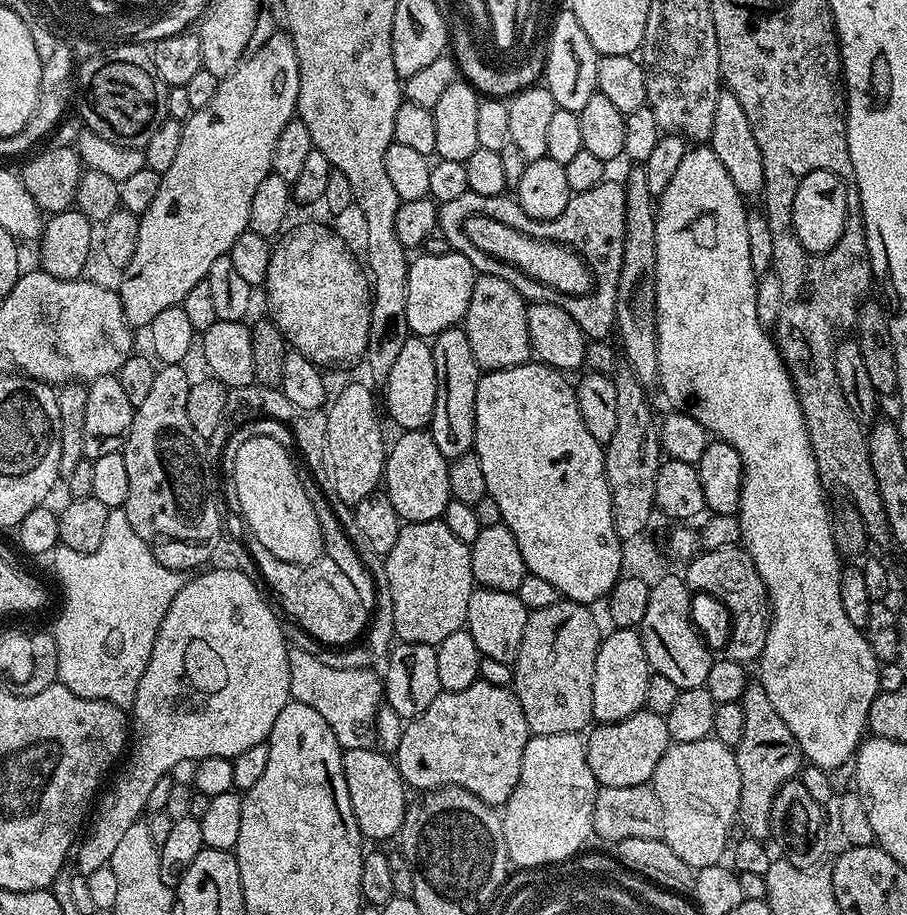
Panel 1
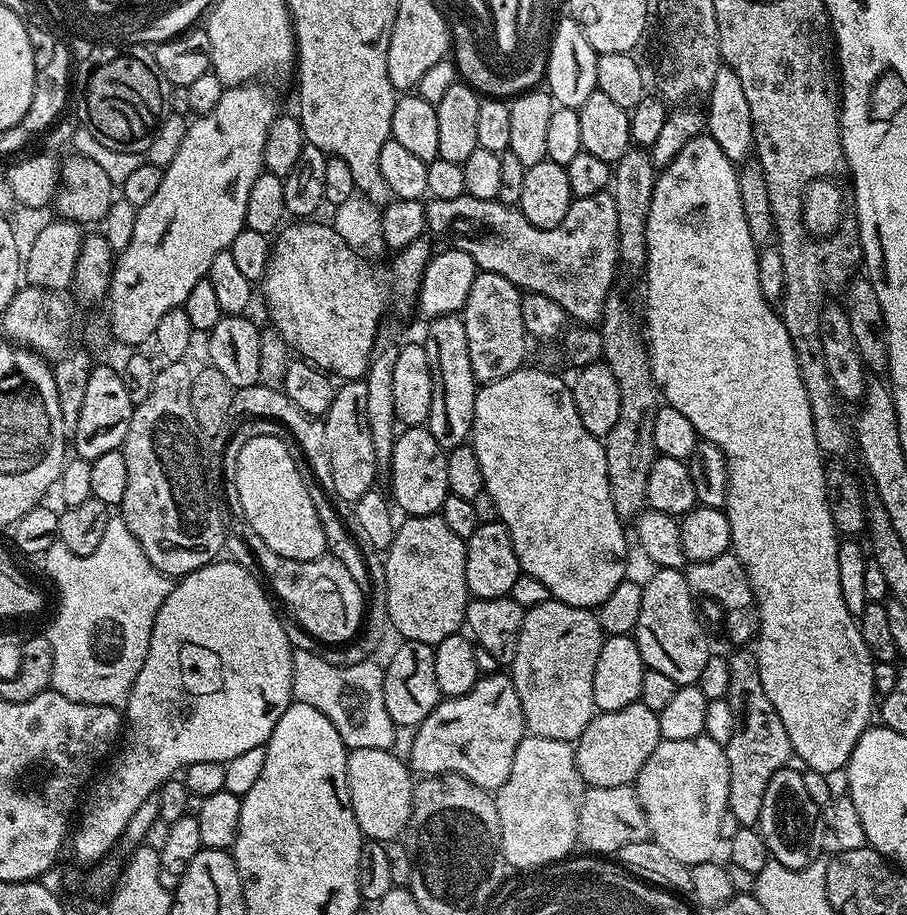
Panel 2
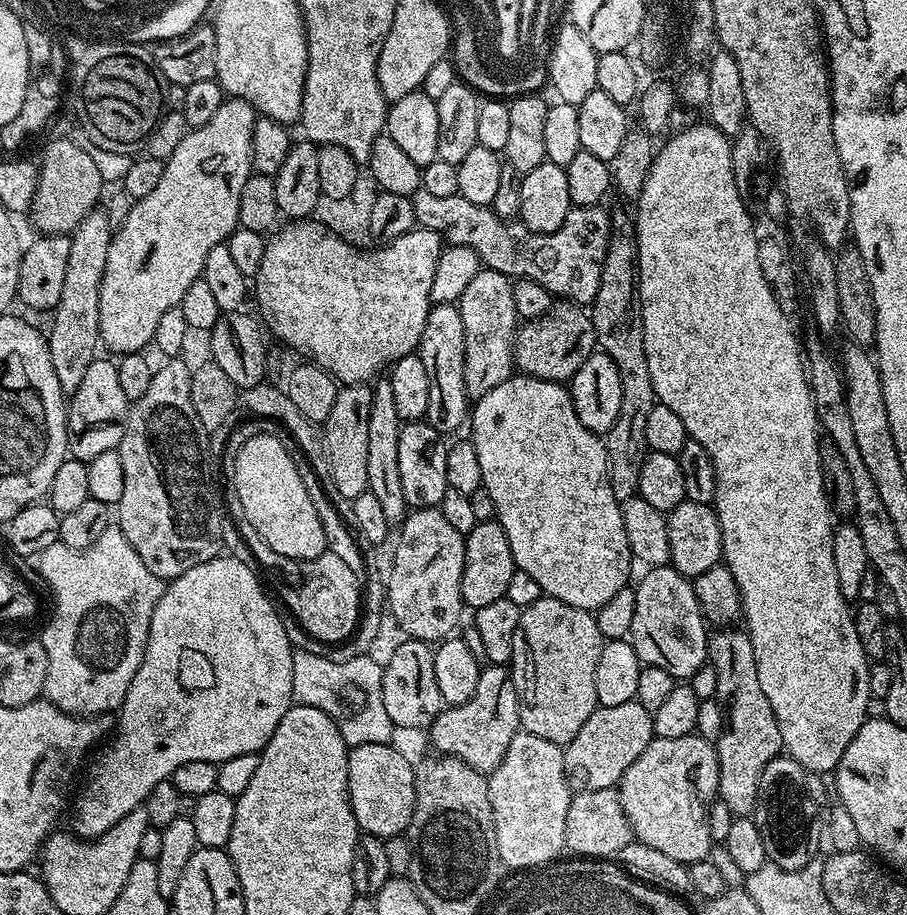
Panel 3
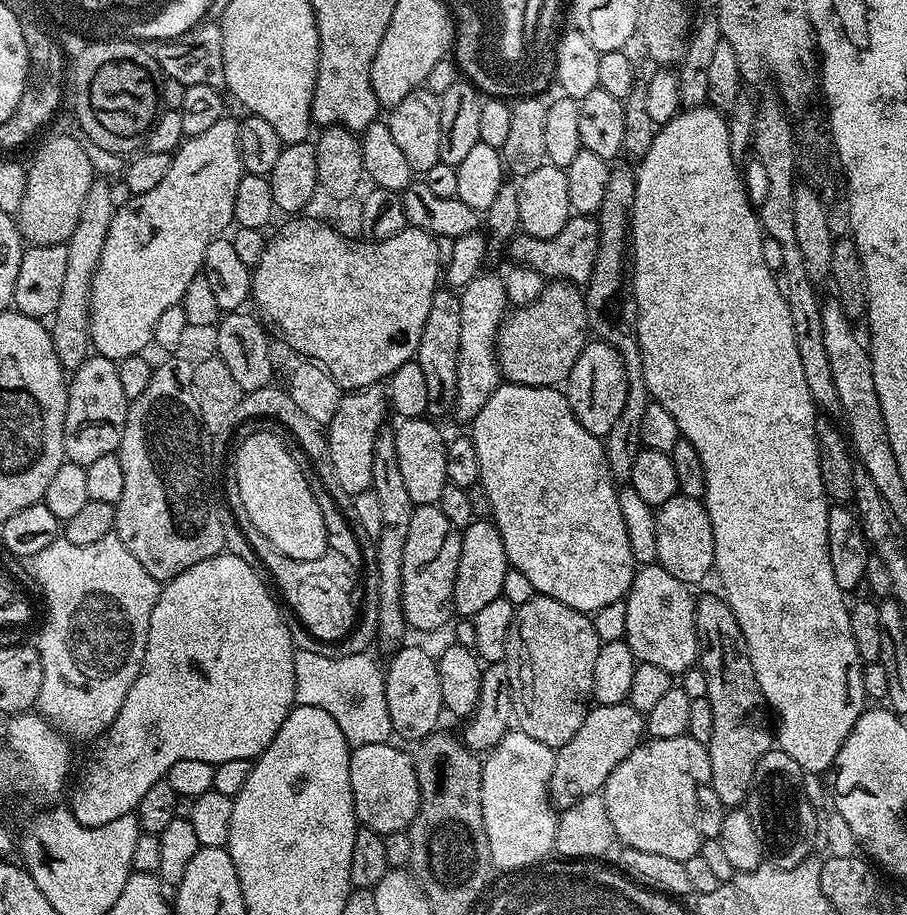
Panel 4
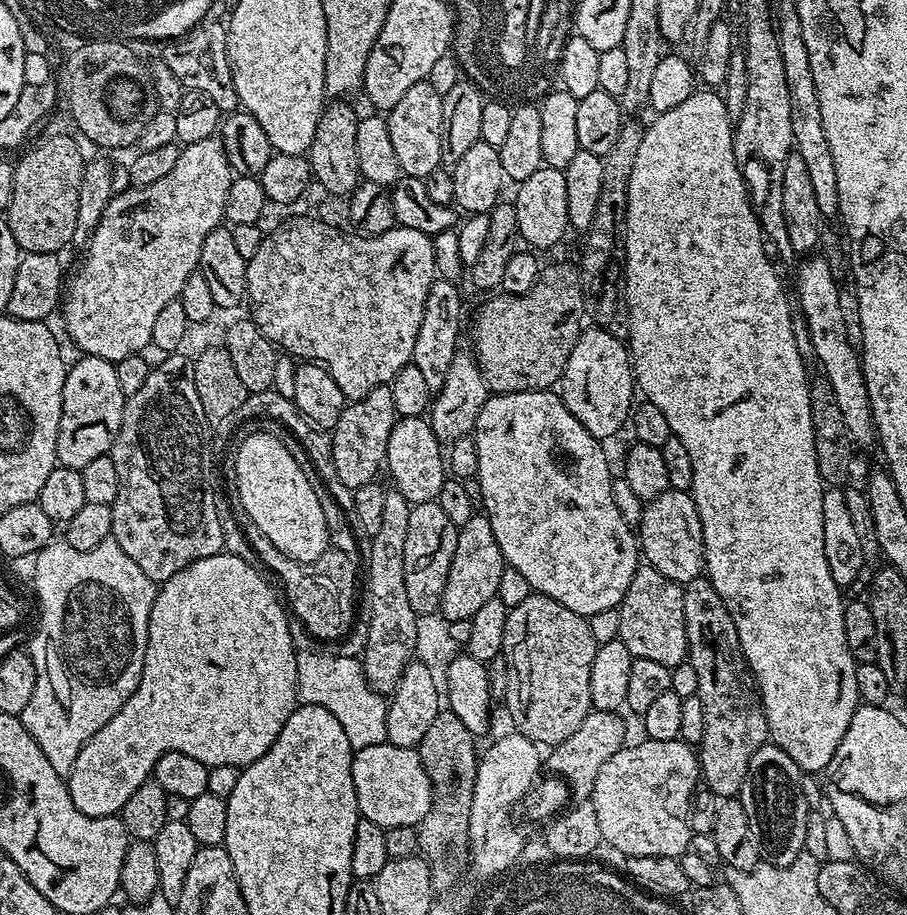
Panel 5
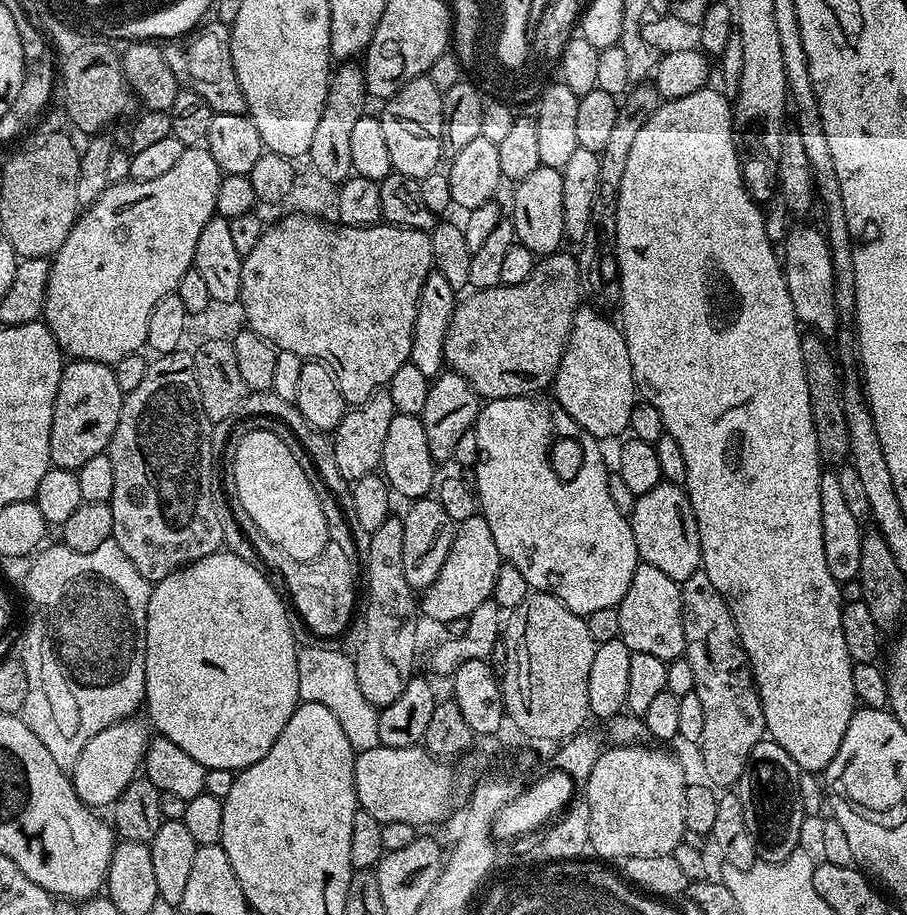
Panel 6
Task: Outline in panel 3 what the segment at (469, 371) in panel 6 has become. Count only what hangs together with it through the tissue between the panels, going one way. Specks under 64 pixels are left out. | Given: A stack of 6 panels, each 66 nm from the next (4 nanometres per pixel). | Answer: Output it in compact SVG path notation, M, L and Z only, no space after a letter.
M560 300L553 303L551 312L544 319L525 320L517 327L516 338L512 341L512 358L515 367L525 376L568 382L578 370L578 366L582 366L582 362L586 362L586 358L592 355L596 347L596 335L591 315L581 305L574 304L570 300Z

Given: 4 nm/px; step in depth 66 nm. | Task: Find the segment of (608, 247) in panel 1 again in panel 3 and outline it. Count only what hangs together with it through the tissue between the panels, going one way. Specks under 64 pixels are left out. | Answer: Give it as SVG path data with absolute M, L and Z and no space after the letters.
M423 186L412 195L412 205L419 227L439 232L449 245L472 248L487 267L498 270L503 276L533 280L546 286L553 297L581 306L591 305L594 294L598 294L598 281L602 279L602 264L606 262L612 233L612 217L607 207L604 209L600 204L585 208L573 206L558 230L538 234L519 219L503 220L487 204L466 202L460 195L438 198Z

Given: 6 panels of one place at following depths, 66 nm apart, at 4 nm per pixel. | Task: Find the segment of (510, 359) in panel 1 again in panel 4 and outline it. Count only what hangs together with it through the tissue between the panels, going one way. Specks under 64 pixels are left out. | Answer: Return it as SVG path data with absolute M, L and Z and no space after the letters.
M499 275L476 276L459 293L462 306L462 342L458 342L458 386L454 416L465 422L475 420L476 416L490 402L502 383L500 367L496 361L496 335L510 305L506 298L503 279Z

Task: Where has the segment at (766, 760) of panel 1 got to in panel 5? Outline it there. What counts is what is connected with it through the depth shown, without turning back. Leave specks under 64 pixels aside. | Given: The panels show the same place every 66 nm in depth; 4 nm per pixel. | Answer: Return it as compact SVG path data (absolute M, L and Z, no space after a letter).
M707 578L692 580L683 585L683 590L682 610L686 618L686 638L688 639L687 663L692 664L698 674L698 696L702 698L702 706L706 706L706 734L698 746L702 784L717 798L736 798L739 797L742 786L746 782L746 774L750 770L750 758L754 758L754 750L769 743L770 733L766 714L760 701L760 692L756 689L756 680L752 677L752 671L738 642L738 630L734 626L734 618L730 618L730 610L726 602L722 602L718 590L714 590L714 586Z

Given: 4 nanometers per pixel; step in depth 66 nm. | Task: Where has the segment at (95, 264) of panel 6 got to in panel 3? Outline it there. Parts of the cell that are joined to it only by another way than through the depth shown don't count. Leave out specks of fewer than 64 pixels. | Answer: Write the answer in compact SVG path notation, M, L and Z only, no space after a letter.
M225 99L206 126L191 129L186 138L182 138L178 150L164 161L158 187L146 194L146 198L135 201L126 220L113 231L98 302L100 343L105 349L108 347L115 354L143 353L144 347L154 341L154 330L158 330L162 314L179 305L190 282L203 277L206 254L210 254L214 246L225 243L229 234L236 231L240 223L238 202L242 202L242 190L254 174L252 135L257 119L258 113L250 102Z

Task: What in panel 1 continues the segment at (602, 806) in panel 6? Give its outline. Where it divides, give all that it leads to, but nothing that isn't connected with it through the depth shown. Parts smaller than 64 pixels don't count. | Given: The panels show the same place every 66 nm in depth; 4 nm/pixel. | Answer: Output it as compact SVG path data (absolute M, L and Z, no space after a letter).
M714 738L698 742L672 742L653 772L650 787L662 802L662 837L693 870L714 866L725 859L730 848L728 835L740 815L742 778L738 774L736 753Z

